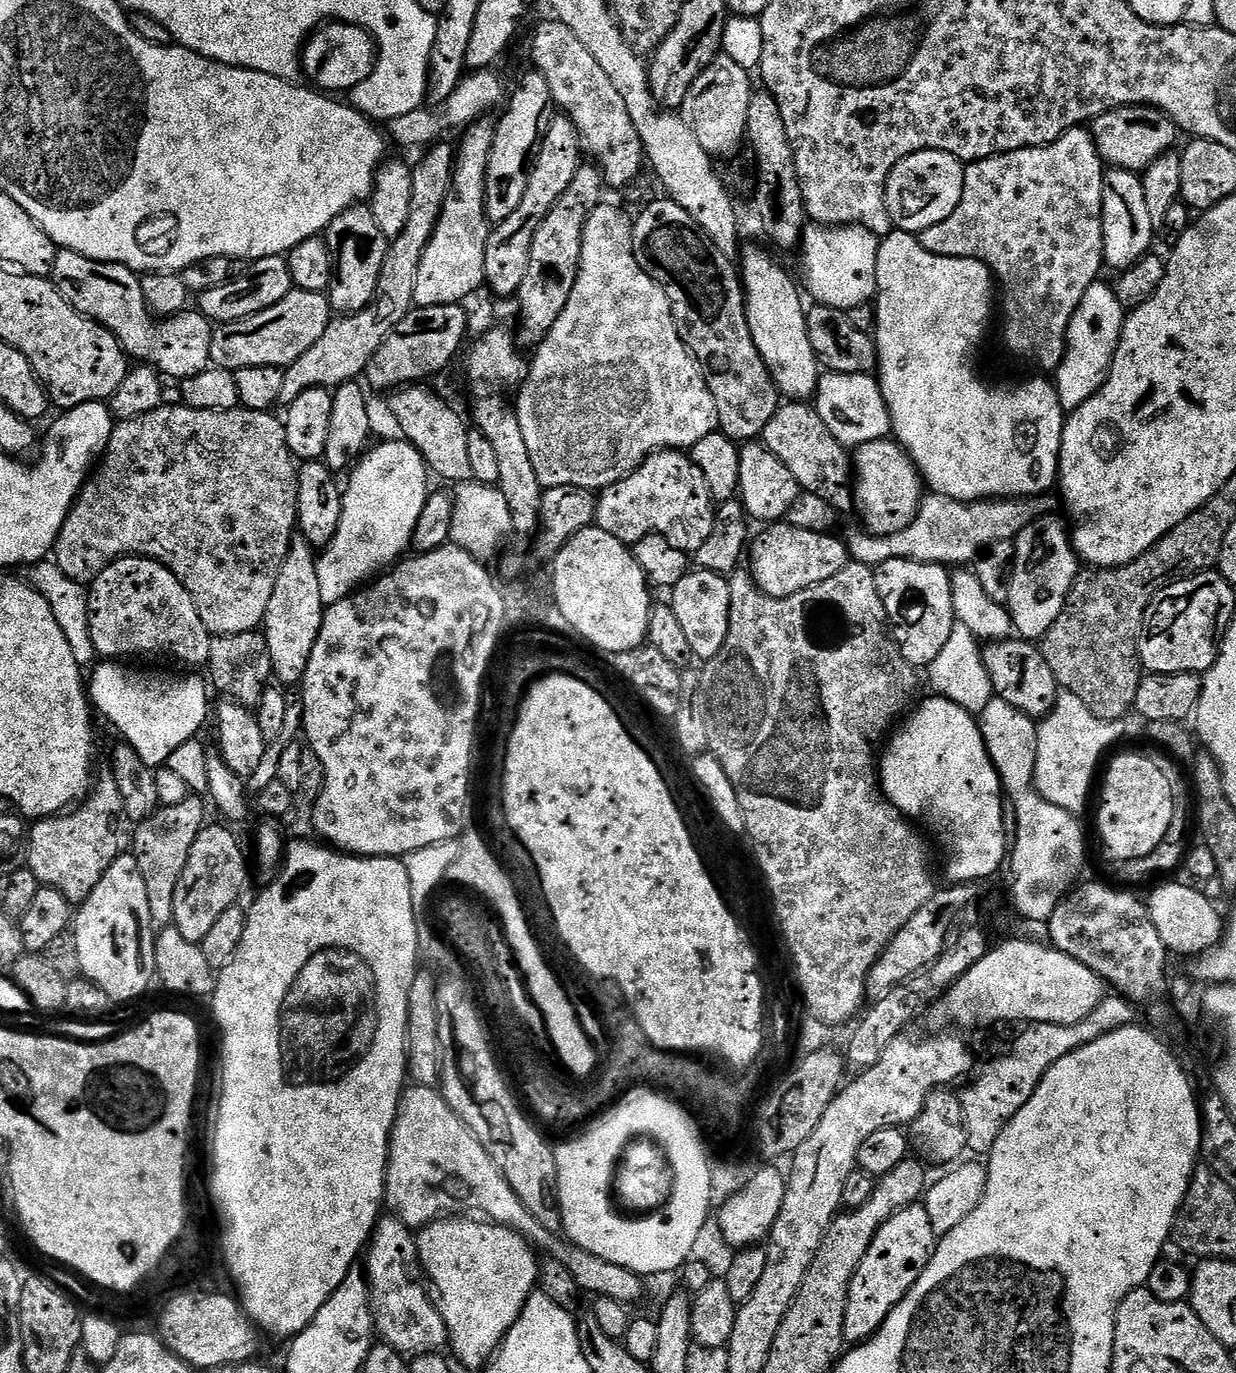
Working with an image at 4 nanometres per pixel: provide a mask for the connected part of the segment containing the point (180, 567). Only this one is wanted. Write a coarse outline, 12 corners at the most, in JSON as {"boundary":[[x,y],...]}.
{"boundary":[[283,419],[119,421],[54,561],[165,564],[219,638],[297,535]]}

